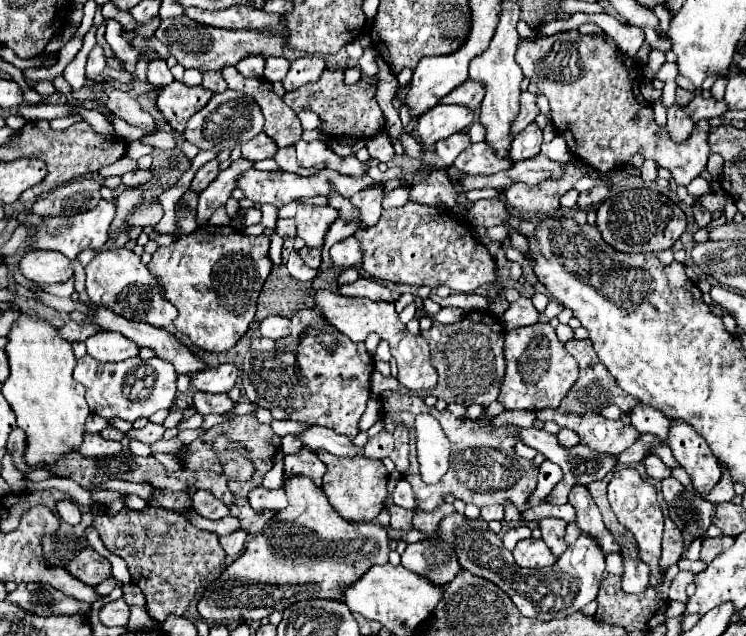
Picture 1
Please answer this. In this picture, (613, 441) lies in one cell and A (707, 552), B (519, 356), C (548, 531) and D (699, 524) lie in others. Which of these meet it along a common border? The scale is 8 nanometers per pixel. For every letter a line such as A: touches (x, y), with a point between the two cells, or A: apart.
A: apart
B: touches (546, 408)
C: apart
D: apart

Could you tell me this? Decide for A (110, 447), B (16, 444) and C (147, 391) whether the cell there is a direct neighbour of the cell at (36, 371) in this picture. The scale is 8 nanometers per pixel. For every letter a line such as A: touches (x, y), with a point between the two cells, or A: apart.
A: touches (81, 443)
B: touches (24, 446)
C: touches (82, 385)

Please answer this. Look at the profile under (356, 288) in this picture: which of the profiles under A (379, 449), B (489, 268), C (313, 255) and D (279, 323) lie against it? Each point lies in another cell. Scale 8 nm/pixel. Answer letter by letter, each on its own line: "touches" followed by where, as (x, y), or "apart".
A: apart
B: touches (373, 279)
C: apart
D: apart

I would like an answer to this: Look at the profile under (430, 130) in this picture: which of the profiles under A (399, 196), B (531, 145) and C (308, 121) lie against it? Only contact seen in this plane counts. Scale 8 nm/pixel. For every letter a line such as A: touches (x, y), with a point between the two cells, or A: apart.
A: apart
B: apart
C: apart

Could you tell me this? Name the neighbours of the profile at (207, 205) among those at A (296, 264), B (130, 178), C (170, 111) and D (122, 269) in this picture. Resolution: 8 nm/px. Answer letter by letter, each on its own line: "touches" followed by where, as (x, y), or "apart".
A: apart
B: apart
C: apart
D: apart

